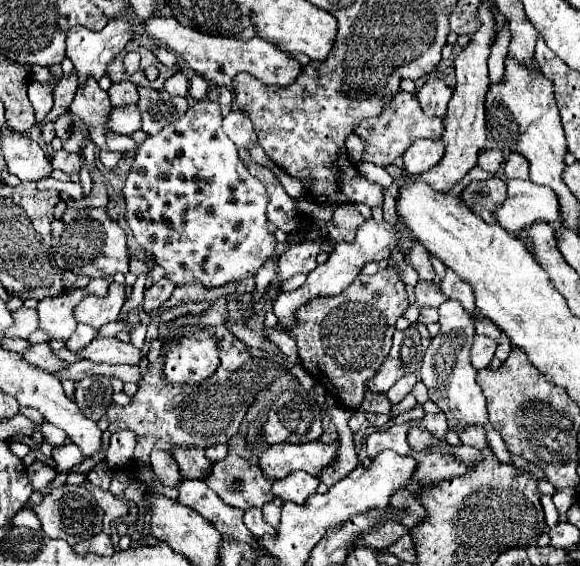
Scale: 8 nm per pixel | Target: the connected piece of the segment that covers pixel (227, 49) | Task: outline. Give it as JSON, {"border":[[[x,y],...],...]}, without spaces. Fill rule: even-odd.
{"border":[[[154,16],[146,22],[144,30],[158,40],[160,44],[166,44],[170,50],[174,50],[182,60],[188,62],[188,66],[208,82],[216,86],[228,86],[232,78],[240,72],[248,72],[254,78],[262,80],[264,84],[276,84],[276,86],[286,86],[292,84],[298,72],[302,72],[302,66],[294,62],[286,52],[280,48],[274,48],[268,40],[252,38],[252,40],[238,40],[238,38],[222,38],[222,36],[206,36],[202,32],[196,32],[192,28],[182,26],[174,18],[160,18]]]}

